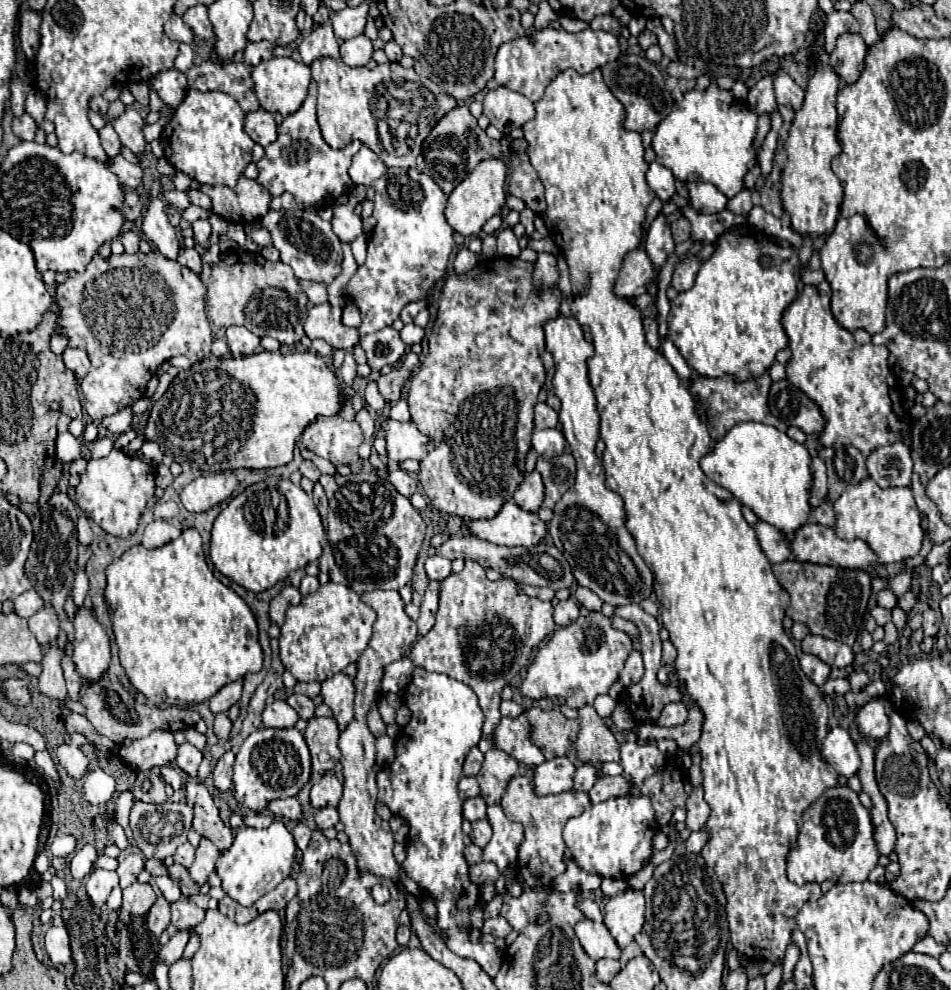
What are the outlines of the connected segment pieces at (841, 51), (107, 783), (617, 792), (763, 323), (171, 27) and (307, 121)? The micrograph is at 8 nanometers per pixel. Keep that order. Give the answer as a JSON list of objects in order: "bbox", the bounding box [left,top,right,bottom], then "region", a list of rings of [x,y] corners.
[{"bbox":[831,33,867,83],"region":[[[845,33],[837,39],[837,49],[835,49],[837,59],[831,59],[835,71],[845,83],[855,83],[863,71],[865,65],[865,55],[867,55],[867,45],[861,39],[861,35]]]},{"bbox":[83,769,115,805],"region":[[[91,769],[83,775],[83,797],[91,805],[107,803],[115,793],[115,779],[101,769]]]},{"bbox":[589,777,629,803],"region":[[[599,777],[597,783],[593,785],[593,789],[589,791],[589,799],[591,803],[601,803],[601,801],[607,801],[607,799],[613,799],[613,797],[621,797],[621,795],[627,795],[629,791],[629,785],[627,785],[627,779],[623,777]]]},{"bbox":[669,227,799,383],"region":[[[753,227],[727,231],[719,237],[715,253],[701,265],[695,285],[677,295],[669,311],[669,339],[675,343],[687,365],[703,377],[731,375],[735,383],[763,375],[775,361],[775,355],[787,347],[787,335],[781,325],[781,313],[797,297],[799,255],[793,247],[781,247],[765,233]]]},{"bbox":[165,13,193,43],"region":[[[175,13],[169,17],[169,21],[165,21],[165,35],[173,41],[179,41],[179,43],[191,43],[193,41],[193,31]]]},{"bbox":[257,85,361,207],"region":[[[309,85],[309,95],[303,101],[301,109],[287,115],[283,123],[277,127],[277,141],[265,147],[265,157],[257,161],[259,177],[257,183],[263,185],[273,197],[283,195],[285,191],[295,197],[299,207],[305,205],[325,205],[329,201],[335,201],[339,195],[349,193],[351,179],[347,175],[347,169],[351,165],[353,155],[361,149],[359,141],[349,143],[343,149],[331,149],[319,131],[317,117],[315,117],[315,97],[317,97],[317,85]]]}]

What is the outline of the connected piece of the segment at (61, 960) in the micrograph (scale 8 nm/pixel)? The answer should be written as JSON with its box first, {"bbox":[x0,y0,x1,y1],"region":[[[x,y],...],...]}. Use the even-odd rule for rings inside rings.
{"bbox":[45,925,73,965],"region":[[[63,925],[51,927],[45,933],[45,949],[47,949],[53,965],[71,965],[73,963],[73,955],[71,955],[71,947],[69,947],[69,935],[67,935],[67,929]]]}

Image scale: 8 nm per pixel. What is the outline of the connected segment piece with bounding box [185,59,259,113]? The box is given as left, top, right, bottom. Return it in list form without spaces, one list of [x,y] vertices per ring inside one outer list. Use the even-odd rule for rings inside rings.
[[[205,59],[199,65],[193,65],[185,77],[187,89],[227,93],[241,105],[245,113],[259,109],[259,101],[253,91],[251,67],[245,63]]]

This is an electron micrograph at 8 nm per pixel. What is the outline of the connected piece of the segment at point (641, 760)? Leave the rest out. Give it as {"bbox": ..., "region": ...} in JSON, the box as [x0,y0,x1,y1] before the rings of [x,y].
{"bbox":[619,739,665,785],"region":[[[629,739],[621,745],[621,761],[619,765],[625,769],[625,775],[639,785],[645,775],[653,775],[655,769],[659,769],[665,763],[665,755],[657,749],[655,743],[647,741],[645,745],[639,745],[635,739]]]}

